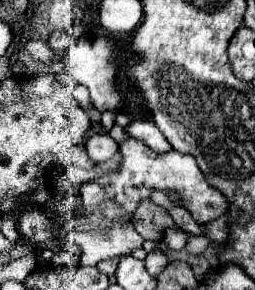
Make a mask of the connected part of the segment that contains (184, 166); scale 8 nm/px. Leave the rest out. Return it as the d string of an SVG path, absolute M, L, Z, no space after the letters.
M137 139L123 141L119 145L119 151L123 155L123 163L117 173L103 175L97 181L85 183L81 187L81 199L83 199L83 207L87 213L97 213L99 205L103 205L103 201L107 201L107 199L113 199L125 211L133 213L143 199L149 199L149 195L151 195L149 189L153 189L153 191L157 189L167 195L177 193L181 205L191 213L191 217L199 225L207 225L229 211L229 201L225 199L225 195L221 191L213 189L205 181L203 173L199 171L199 167L195 165L195 159L191 155L183 155L179 151L155 153L143 141L137 141Z

